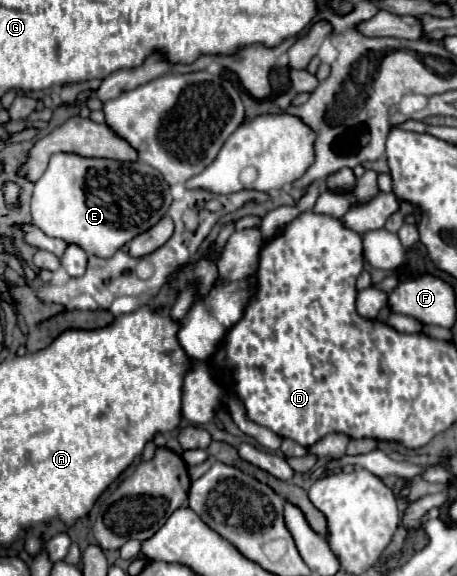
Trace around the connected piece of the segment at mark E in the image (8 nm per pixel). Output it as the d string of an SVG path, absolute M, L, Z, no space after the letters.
M71 152L53 154L47 170L35 182L33 198L31 198L31 214L35 226L39 226L47 236L61 238L65 242L79 244L87 254L99 254L101 258L109 258L115 250L123 248L131 238L149 230L155 222L159 222L171 204L169 184L163 176L147 166L145 162L117 162L105 158L85 158Z

